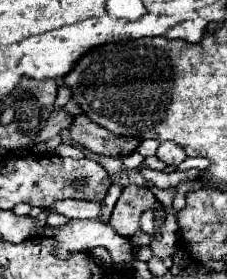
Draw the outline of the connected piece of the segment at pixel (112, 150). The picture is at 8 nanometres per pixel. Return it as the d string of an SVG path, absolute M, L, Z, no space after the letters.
M85 115L73 117L73 123L69 127L69 137L81 149L111 155L111 157L127 157L135 153L139 147L139 139L113 135L107 129L103 129L101 125L89 121L89 117Z

